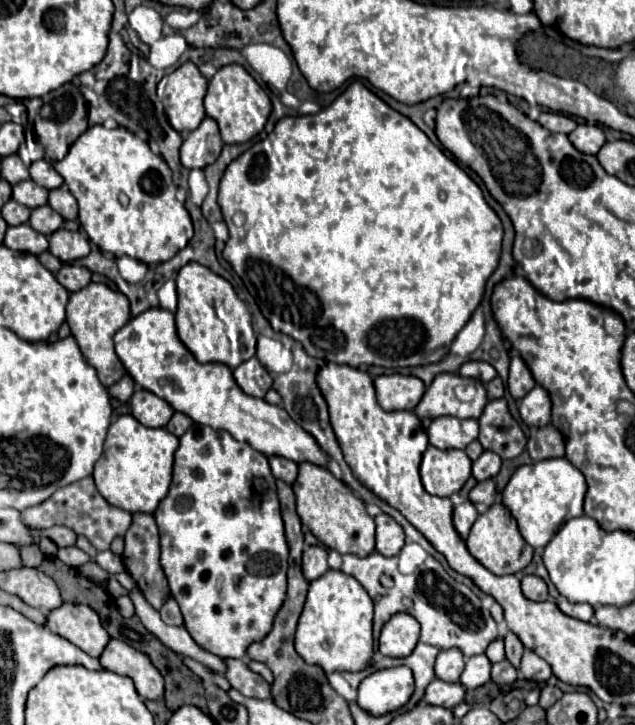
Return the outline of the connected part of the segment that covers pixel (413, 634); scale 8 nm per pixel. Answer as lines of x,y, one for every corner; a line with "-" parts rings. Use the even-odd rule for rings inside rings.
400,612
392,616
388,624
384,624
378,650
384,656
404,658
414,650
414,646
418,644
418,638
420,638
420,624
416,624
416,620
408,616
408,612

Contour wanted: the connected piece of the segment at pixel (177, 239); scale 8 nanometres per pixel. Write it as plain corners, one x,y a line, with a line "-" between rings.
92,126
88,128
68,150
64,160
56,162
54,168
64,178
64,184
78,200
80,216
78,222
86,230
88,238
100,246
100,250
112,254
114,258
130,256
144,264
156,266
174,258
178,250
182,250
192,238
192,220
184,204
176,198
176,184
172,182
172,172
160,154
154,154
148,142
136,138
126,128
104,128

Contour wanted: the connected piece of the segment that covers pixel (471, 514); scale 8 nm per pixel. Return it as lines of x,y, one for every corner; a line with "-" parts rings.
464,500
460,506
454,508
454,526
462,538
468,536
476,518
478,518
478,512
470,500

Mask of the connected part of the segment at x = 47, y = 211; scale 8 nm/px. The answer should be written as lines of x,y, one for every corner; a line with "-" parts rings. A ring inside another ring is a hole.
44,204
44,206
38,206
38,208
32,210
28,224
30,224
36,232
40,232
40,234
44,234
44,236
50,236
52,232
56,232
56,230
62,228
64,218
62,218
58,212
54,212
48,204

